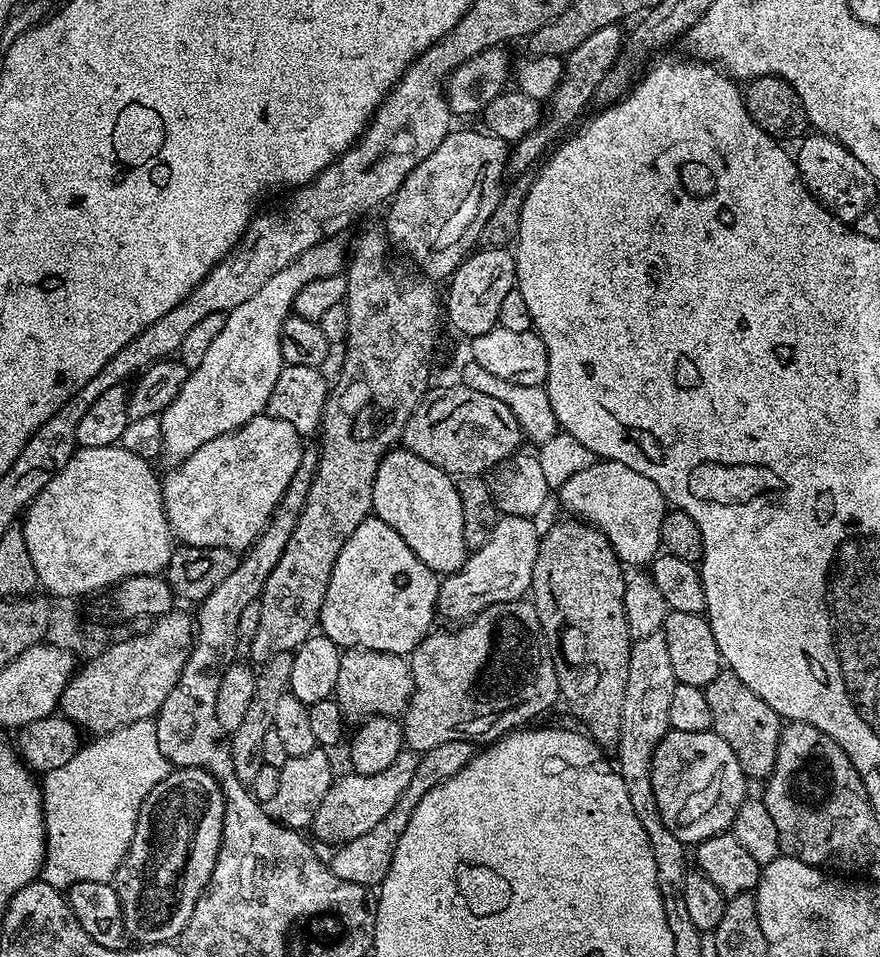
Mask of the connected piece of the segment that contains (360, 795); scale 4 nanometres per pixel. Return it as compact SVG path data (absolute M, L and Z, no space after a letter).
M405 750L398 754L398 758L394 758L394 766L386 766L382 774L347 774L348 776L342 777L341 780L339 777L330 786L326 798L322 798L316 817L312 819L310 832L318 839L332 844L331 846L339 846L374 830L374 826L378 826L378 822L382 822L382 818L386 818L386 814L394 810L398 798L402 798L403 792L406 791L406 786L410 786L414 779L414 770L418 770L419 761L420 756L417 753Z

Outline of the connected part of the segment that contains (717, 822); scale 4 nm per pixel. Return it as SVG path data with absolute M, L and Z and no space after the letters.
M669 730L652 759L652 785L662 822L686 846L695 846L719 832L729 831L749 795L742 766L717 732L686 734Z

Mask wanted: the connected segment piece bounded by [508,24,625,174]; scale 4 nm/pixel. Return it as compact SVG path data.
M620 24L602 26L602 30L594 30L594 34L583 39L574 50L570 50L570 52L563 57L564 73L550 97L552 113L550 113L549 116L547 113L547 115L541 119L540 125L537 126L537 128L530 130L530 134L526 134L521 140L515 141L515 143L511 145L508 156L509 173L531 173L533 169L545 159L549 149L557 143L556 138L560 135L560 137L563 137L565 133L585 115L584 107L586 107L587 104L589 106L593 101L598 82L604 79L604 75L610 70L618 58L621 44L624 43L625 39L625 33L623 31L620 32L620 30L622 30Z

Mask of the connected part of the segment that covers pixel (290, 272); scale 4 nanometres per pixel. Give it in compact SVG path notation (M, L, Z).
M333 238L315 244L297 260L290 262L290 266L278 270L278 274L274 274L274 278L266 278L266 286L262 286L262 290L258 290L258 294L246 298L246 302L242 302L242 306L234 306L234 310L227 313L226 326L222 326L218 338L214 338L214 343L210 345L210 351L202 358L202 363L189 371L182 390L178 390L178 398L174 398L174 402L170 402L167 410L159 415L165 457L169 456L172 462L182 461L190 454L194 454L194 450L198 450L198 446L227 432L233 432L236 428L241 428L246 422L250 422L267 409L270 394L274 390L274 382L278 382L278 374L286 366L282 358L280 335L286 318L293 315L294 298L298 298L298 290L302 290L302 286L306 286L306 282L314 282L318 278L327 276L341 275L346 264L346 248L343 248L339 244L340 242L339 239Z

